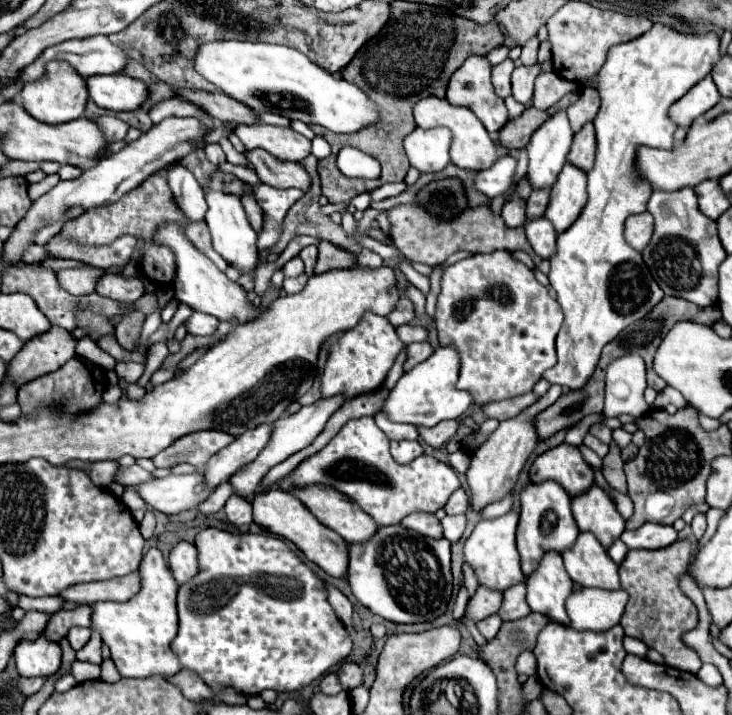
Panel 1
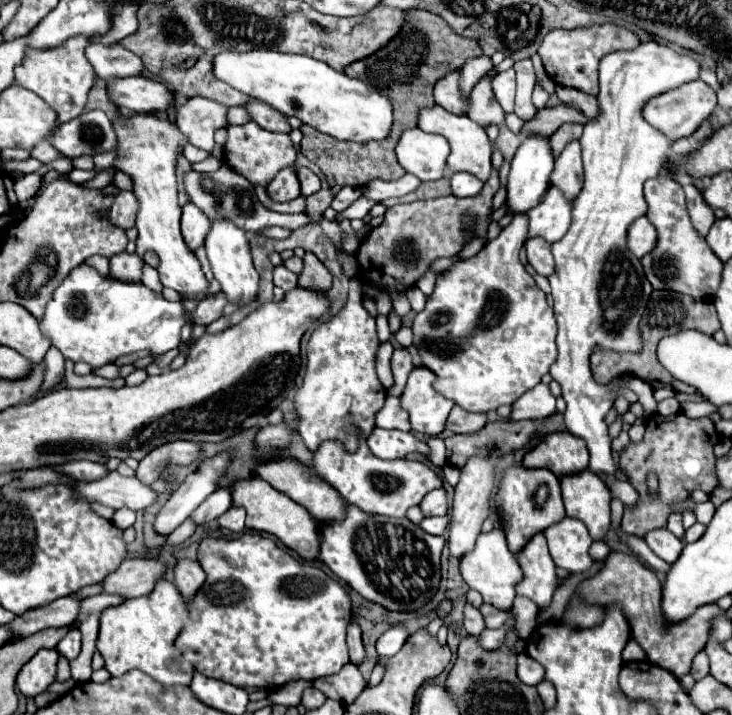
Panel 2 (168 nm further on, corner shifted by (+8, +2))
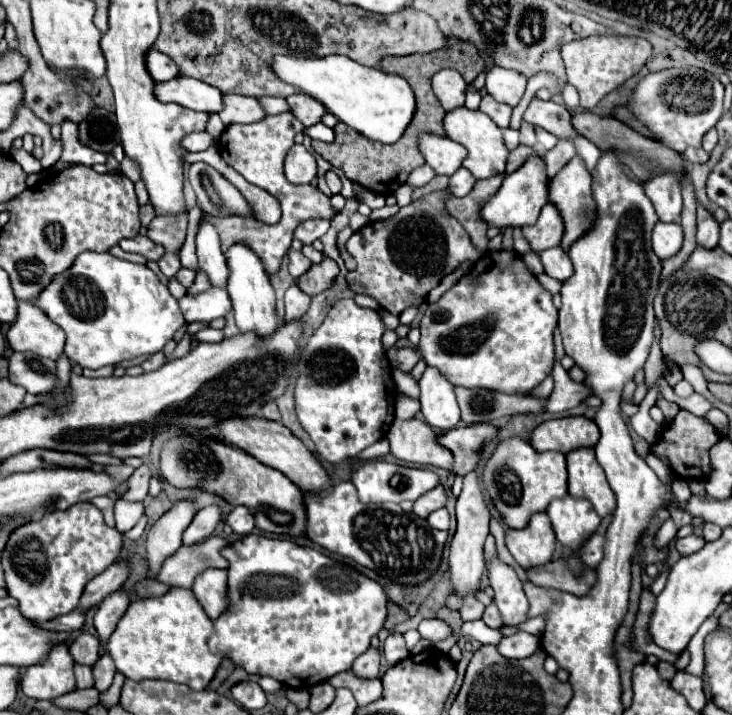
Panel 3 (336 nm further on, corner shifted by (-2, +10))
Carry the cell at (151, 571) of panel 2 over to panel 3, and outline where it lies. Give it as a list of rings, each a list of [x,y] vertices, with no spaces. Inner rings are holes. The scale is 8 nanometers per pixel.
[[[208,537],[206,541],[196,545],[182,545],[172,557],[168,557],[168,561],[164,561],[160,573],[156,575],[156,581],[166,583],[170,587],[190,589],[194,577],[200,571],[208,567],[228,567],[228,561],[220,555],[220,549],[226,545],[228,541],[222,537]]]

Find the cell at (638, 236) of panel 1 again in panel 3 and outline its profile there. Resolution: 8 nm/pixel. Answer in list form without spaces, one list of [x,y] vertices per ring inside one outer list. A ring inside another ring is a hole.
[[[658,221],[652,229],[652,249],[664,261],[676,255],[682,247],[682,227],[678,223]]]

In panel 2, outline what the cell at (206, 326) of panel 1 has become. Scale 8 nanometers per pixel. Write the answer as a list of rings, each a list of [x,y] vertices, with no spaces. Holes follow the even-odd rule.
[[[80,263],[56,287],[46,305],[44,317],[40,319],[40,331],[50,339],[52,347],[64,355],[64,359],[72,363],[84,361],[96,369],[136,351],[162,355],[176,349],[184,323],[186,315],[182,303],[166,301],[144,283],[118,281]]]

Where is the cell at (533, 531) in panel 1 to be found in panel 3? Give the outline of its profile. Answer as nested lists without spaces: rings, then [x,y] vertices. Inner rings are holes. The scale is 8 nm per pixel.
[[[522,439],[500,441],[494,455],[484,467],[484,485],[504,523],[510,529],[524,529],[532,513],[546,511],[554,499],[562,499],[568,495],[566,457],[554,451],[538,453],[532,449],[530,443]]]

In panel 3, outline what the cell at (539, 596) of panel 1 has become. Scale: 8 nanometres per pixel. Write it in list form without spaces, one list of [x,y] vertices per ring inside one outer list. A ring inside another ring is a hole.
[[[534,513],[526,529],[508,529],[506,547],[516,563],[530,571],[552,561],[556,551],[556,535],[546,513]]]

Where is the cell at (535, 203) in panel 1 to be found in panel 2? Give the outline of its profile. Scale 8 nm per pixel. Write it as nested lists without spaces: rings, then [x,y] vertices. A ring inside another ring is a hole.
[[[516,215],[512,223],[500,231],[498,239],[486,243],[478,255],[458,261],[454,267],[440,273],[434,293],[412,325],[414,347],[420,353],[422,365],[436,375],[434,389],[466,411],[486,413],[496,411],[500,405],[514,403],[528,389],[536,387],[556,361],[556,319],[552,307],[518,259],[526,241],[526,229],[526,215]]]

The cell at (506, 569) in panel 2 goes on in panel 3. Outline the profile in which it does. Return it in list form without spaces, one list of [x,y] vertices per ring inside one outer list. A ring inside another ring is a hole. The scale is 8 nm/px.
[[[496,557],[486,561],[486,569],[490,585],[494,589],[494,603],[502,613],[504,625],[520,625],[522,621],[526,621],[528,599],[514,567]]]

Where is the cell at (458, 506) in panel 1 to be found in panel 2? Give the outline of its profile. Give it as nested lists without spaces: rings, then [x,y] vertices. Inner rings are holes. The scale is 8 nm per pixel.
[[[442,487],[430,491],[430,493],[422,499],[420,509],[422,509],[422,515],[424,515],[424,517],[430,517],[430,515],[446,515],[446,513],[448,513],[446,491],[444,491]]]

